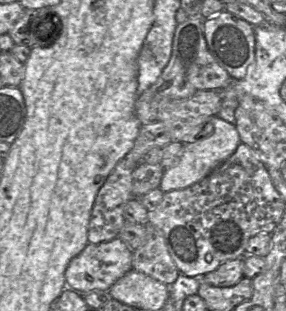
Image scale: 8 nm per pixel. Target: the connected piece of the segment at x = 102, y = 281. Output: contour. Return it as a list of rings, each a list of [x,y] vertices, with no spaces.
[[[119,238],[99,244],[88,243],[84,250],[70,261],[66,269],[66,288],[70,288],[80,294],[93,290],[108,291],[117,280],[133,269],[132,251]]]

